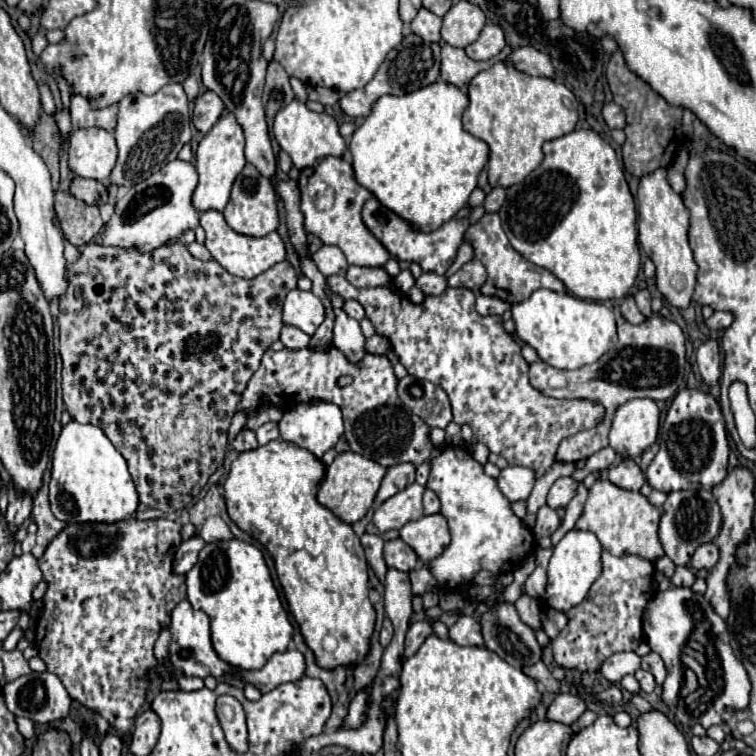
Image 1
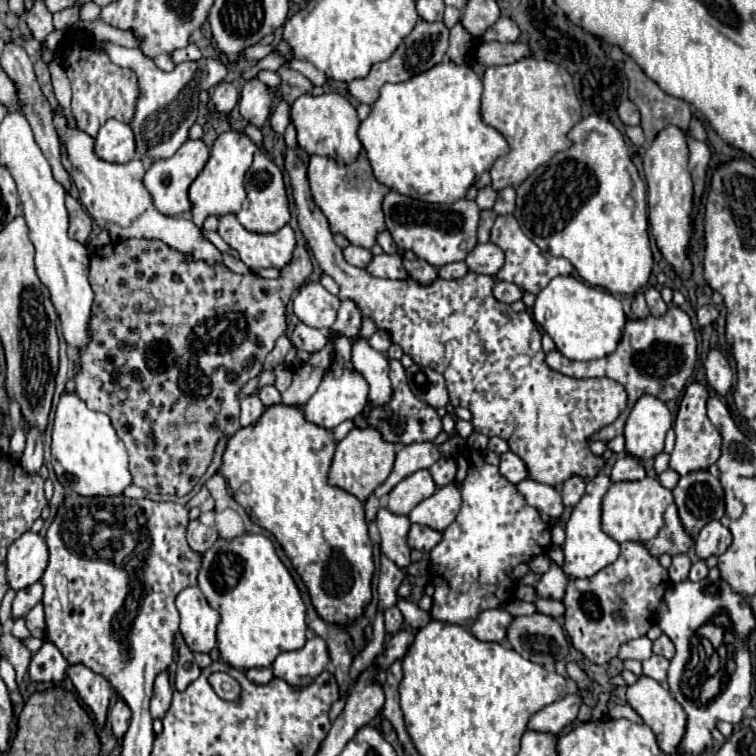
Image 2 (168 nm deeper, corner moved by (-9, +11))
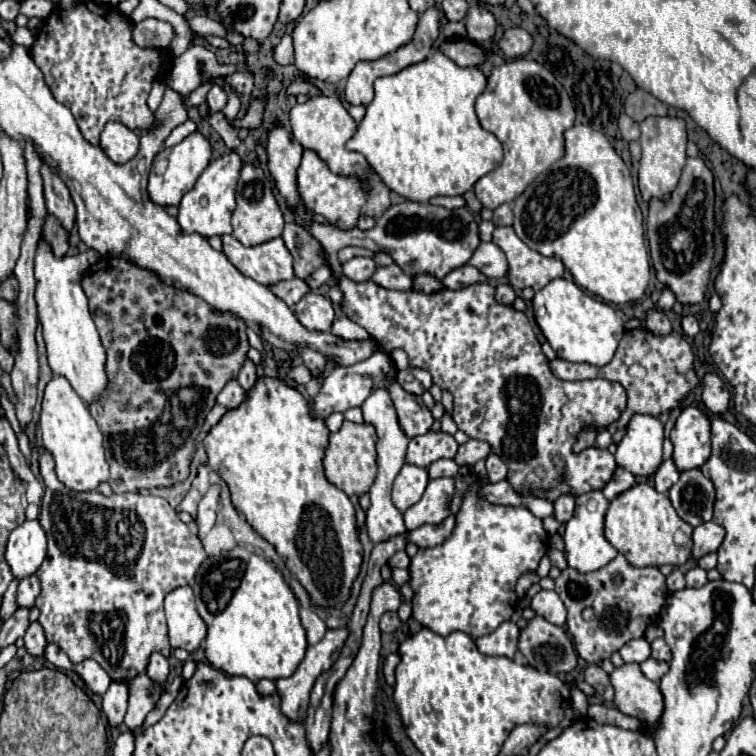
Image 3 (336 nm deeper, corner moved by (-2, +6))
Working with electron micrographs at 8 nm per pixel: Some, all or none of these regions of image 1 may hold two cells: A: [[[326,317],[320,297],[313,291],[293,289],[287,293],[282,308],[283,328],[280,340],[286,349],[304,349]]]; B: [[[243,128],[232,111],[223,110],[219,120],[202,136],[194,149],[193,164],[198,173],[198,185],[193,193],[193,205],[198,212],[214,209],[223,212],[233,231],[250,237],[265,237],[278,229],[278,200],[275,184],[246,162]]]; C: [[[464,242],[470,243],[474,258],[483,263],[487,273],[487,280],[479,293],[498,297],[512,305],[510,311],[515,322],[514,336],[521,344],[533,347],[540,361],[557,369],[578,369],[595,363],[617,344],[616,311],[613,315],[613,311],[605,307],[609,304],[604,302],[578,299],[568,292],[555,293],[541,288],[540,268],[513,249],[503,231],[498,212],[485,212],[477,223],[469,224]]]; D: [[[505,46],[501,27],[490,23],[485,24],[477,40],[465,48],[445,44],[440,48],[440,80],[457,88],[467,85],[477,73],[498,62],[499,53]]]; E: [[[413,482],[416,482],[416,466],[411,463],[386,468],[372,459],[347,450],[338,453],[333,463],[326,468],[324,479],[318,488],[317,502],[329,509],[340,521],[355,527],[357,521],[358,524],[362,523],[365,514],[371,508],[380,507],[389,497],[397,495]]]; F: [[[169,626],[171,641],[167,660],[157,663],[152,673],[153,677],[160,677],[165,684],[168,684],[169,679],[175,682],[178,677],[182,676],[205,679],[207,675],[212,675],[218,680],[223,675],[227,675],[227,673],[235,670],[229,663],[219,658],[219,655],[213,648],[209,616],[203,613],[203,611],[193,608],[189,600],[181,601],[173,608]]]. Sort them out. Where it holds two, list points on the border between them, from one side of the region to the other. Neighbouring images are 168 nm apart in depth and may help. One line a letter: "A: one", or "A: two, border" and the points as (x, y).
A: two, border (284, 324), (292, 324), (309, 336)
B: two, border (246, 162), (232, 183), (229, 198), (223, 211)
C: two, border (540, 288), (537, 288), (527, 298), (516, 302), (512, 306)
D: two, border (464, 48), (464, 52), (474, 60), (484, 61), (493, 57), (497, 58)
E: two, border (387, 468), (374, 497), (373, 507)
F: one

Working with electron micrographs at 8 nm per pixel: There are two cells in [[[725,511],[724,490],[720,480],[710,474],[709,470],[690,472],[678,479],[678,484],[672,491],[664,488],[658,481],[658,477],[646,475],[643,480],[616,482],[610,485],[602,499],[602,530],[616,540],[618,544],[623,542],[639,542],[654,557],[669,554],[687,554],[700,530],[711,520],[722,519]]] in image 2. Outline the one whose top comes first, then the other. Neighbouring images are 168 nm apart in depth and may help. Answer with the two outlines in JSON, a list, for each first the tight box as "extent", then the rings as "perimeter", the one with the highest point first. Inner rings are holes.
[{"extent":[672,469,724,539],"perimeter":[[[708,469],[681,476],[672,492],[682,525],[692,539],[708,522],[720,521],[724,515],[722,484]]]},{"extent":[601,475,695,557],"perimeter":[[[646,475],[643,480],[612,483],[602,499],[601,523],[602,530],[618,544],[639,542],[654,557],[687,554],[690,547],[695,545],[695,539],[682,525],[673,492],[664,488],[658,477]]]}]

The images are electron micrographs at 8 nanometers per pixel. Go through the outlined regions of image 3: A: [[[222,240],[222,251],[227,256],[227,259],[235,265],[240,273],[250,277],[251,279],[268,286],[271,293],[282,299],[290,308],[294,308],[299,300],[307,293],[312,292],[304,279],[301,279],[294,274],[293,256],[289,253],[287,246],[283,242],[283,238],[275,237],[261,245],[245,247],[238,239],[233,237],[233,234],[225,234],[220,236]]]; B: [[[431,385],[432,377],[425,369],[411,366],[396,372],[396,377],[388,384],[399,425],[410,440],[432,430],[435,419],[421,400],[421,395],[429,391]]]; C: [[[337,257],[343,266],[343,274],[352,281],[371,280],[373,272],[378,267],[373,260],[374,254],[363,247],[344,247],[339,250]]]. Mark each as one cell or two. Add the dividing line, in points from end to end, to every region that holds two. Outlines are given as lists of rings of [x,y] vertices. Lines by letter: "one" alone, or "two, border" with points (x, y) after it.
A: two, border (295, 276), (272, 282), (268, 286)
B: two, border (393, 379), (407, 392), (420, 398)
C: two, border (372, 257), (358, 255), (341, 263)

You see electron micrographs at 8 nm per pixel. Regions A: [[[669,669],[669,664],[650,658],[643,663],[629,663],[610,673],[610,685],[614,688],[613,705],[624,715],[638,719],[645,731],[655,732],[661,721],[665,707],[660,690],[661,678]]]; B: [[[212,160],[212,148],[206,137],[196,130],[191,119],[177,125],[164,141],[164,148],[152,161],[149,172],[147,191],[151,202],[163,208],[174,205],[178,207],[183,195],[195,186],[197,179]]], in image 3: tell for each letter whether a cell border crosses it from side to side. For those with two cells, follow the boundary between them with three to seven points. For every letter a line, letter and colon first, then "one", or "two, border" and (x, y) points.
A: two, border (639, 664), (640, 670), (648, 678), (659, 684)
B: two, border (195, 130), (173, 146), (164, 148)

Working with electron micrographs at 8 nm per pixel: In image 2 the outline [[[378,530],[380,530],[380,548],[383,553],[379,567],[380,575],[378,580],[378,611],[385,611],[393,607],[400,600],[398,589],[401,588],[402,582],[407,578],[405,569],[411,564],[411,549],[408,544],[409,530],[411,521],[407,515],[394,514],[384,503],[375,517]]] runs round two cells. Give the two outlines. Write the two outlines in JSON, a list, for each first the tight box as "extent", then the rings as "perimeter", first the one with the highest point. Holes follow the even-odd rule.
[{"extent":[375,503,411,570],"perimeter":[[[384,503],[375,517],[380,530],[380,548],[389,560],[405,570],[411,564],[411,549],[408,544],[411,521],[407,515],[394,514]]]},{"extent":[378,555,407,611],"perimeter":[[[385,555],[381,556],[378,580],[378,611],[385,611],[393,607],[400,600],[398,589],[407,578],[405,570],[399,568]]]}]

